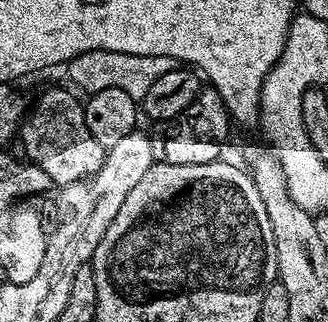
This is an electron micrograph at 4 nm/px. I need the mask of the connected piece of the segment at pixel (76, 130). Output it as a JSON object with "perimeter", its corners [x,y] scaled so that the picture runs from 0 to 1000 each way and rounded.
{"perimeter":[[[155,270],[101,320],[101,342],[73,366],[58,398],[55,429],[70,432],[70,457],[82,466],[79,491],[137,525],[159,571],[201,575],[238,556],[262,556],[271,543],[265,506],[299,512],[314,500],[320,460],[271,413],[253,335],[256,323],[238,320],[198,273]]]}

